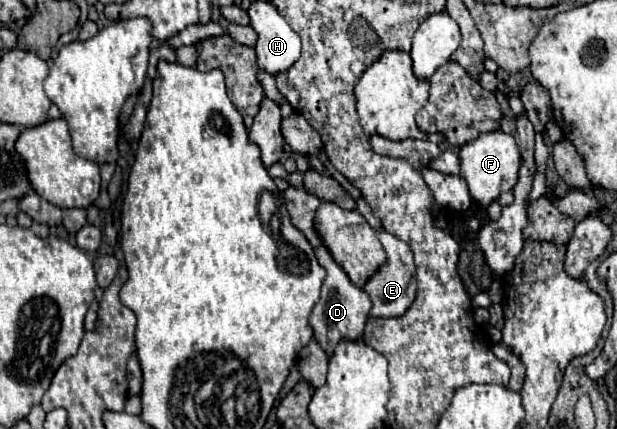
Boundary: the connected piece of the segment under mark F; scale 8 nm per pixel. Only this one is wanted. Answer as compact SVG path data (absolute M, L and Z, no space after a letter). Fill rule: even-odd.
M491 131L481 133L475 141L463 145L459 149L459 163L461 163L461 177L469 183L471 199L477 201L481 207L489 207L489 203L493 203L501 195L501 191L509 191L515 187L519 177L521 155L513 135L507 135L503 131Z

